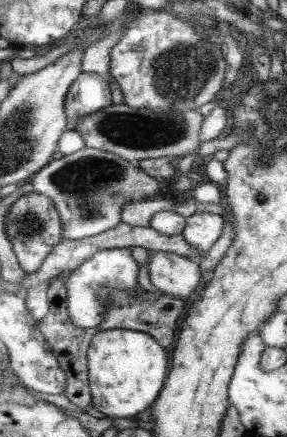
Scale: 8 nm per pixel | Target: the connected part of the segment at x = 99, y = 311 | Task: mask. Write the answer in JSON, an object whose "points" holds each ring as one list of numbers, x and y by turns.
{"points":[[130,247,100,250,92,258,83,262,81,266,71,272,65,281,65,285,67,285,67,312,71,321,78,328,85,329,96,328,103,321,109,304,105,300,97,298,97,289,101,285,125,289,125,291,131,291,133,295,143,293,145,290,137,282,139,270,139,264,135,262]]}

